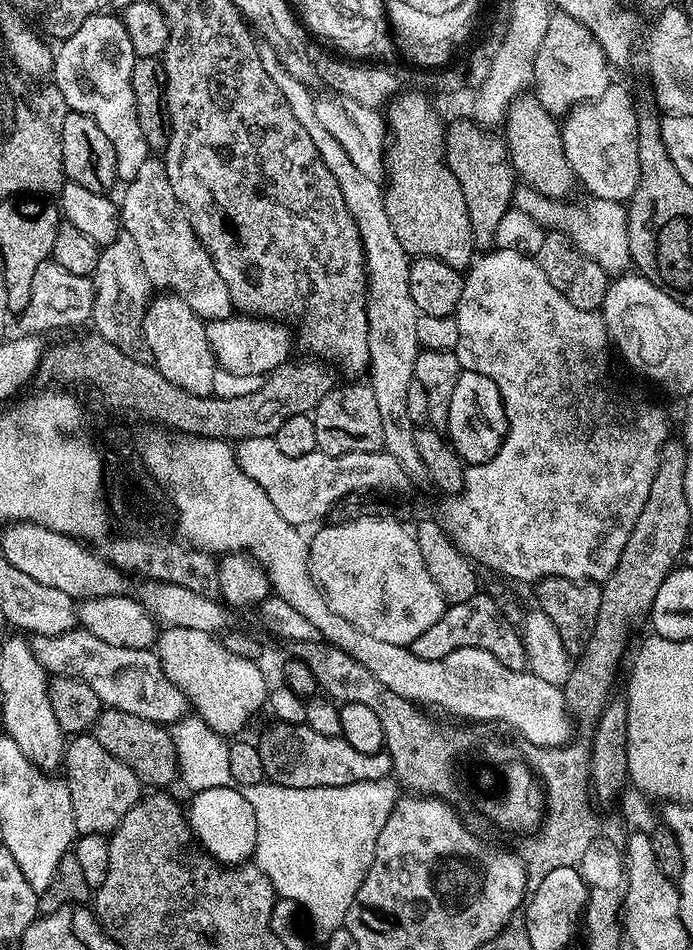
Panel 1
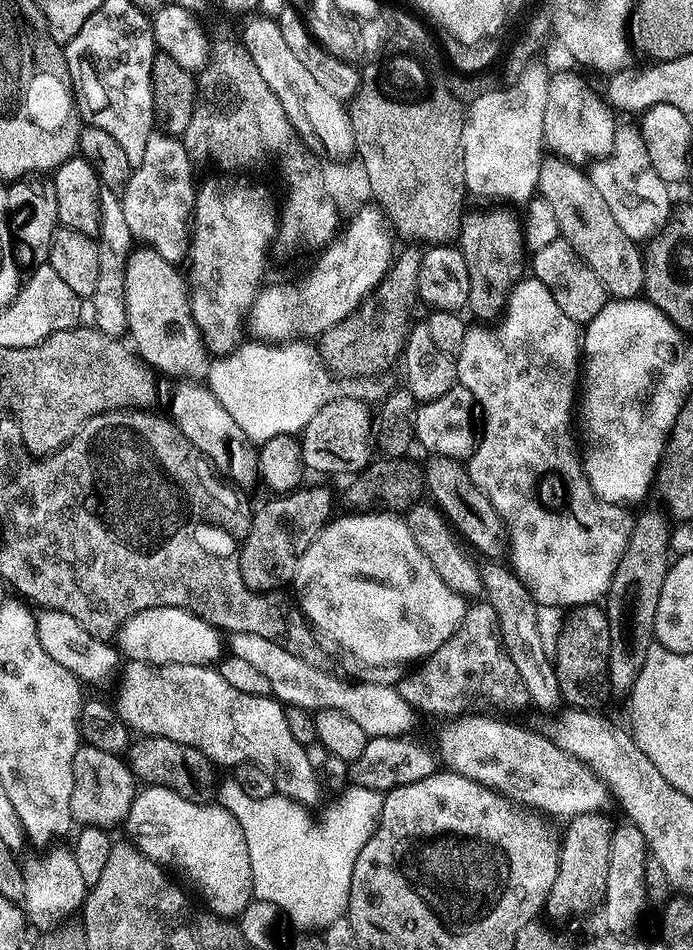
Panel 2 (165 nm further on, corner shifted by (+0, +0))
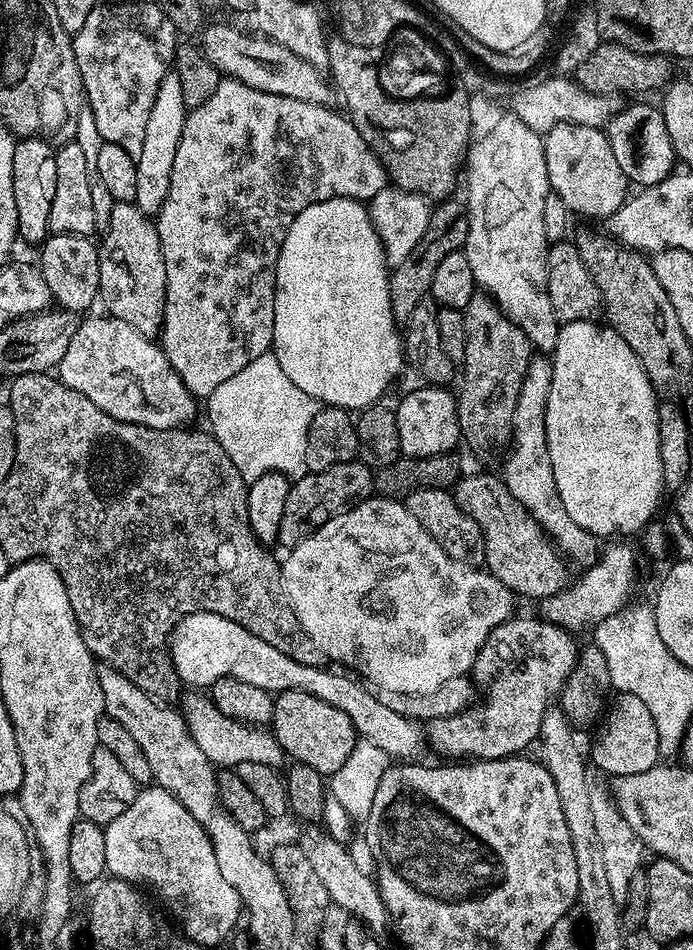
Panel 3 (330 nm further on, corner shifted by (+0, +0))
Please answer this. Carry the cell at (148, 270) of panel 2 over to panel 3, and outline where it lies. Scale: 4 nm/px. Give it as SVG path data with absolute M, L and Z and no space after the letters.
M119 202L113 203L112 213L108 219L106 227L103 229L104 241L99 241L98 247L100 249L100 294L99 299L104 300L107 315L118 318L122 322L126 322L130 326L134 326L134 330L141 332L143 336L149 338L155 337L160 331L160 323L164 321L164 299L166 298L166 262L162 262L162 246L160 245L160 239L156 233L156 225L153 217L141 210L136 203L121 204Z

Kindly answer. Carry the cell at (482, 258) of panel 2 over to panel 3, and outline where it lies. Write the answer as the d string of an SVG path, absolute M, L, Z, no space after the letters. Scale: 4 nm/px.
M477 290L462 311L466 352L459 377L460 392L456 396L460 435L463 443L472 448L492 448L499 440L509 439L514 406L518 406L518 394L528 363L534 358L534 349L524 331L508 319L487 292Z

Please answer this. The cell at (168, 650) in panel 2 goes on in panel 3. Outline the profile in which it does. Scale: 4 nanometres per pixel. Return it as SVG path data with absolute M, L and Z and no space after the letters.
M195 612L183 616L170 633L170 655L181 681L185 685L193 684L196 687L193 689L207 689L218 682L218 678L229 676L250 682L250 686L262 686L262 690L273 694L297 690L314 694L314 698L322 698L322 702L338 706L338 710L342 710L342 714L354 722L357 737L374 742L374 746L378 746L378 750L385 752L393 761L412 762L423 757L420 755L424 748L426 752L425 729L417 721L407 720L402 714L394 714L394 710L382 706L382 702L378 702L378 698L374 698L372 691L359 679L343 671L331 672L328 666L302 666L262 638L254 638L254 634L250 634L250 630L238 622L222 618L222 614Z

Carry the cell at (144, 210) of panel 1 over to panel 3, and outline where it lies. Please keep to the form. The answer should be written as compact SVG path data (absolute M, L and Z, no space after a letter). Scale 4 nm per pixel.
M170 70L162 78L160 89L154 98L154 106L150 108L150 119L146 122L146 138L142 142L142 154L136 157L138 194L134 203L146 213L159 213L160 207L166 202L166 194L170 190L170 170L174 170L174 153L178 150L178 142L182 138L185 115L182 82L178 82L175 70Z

